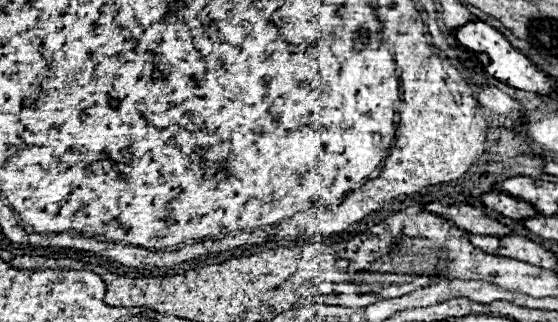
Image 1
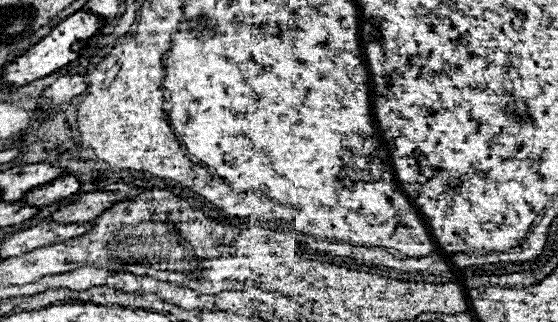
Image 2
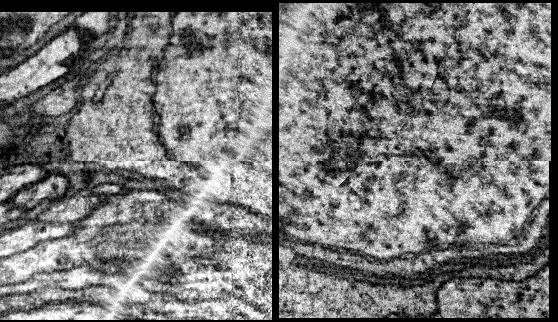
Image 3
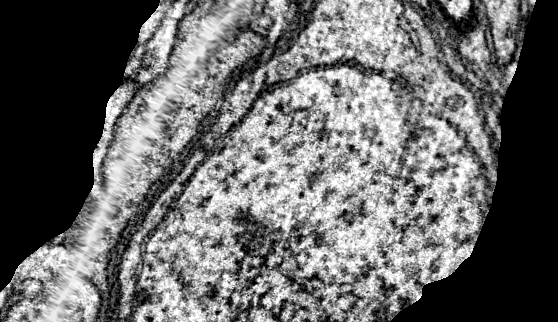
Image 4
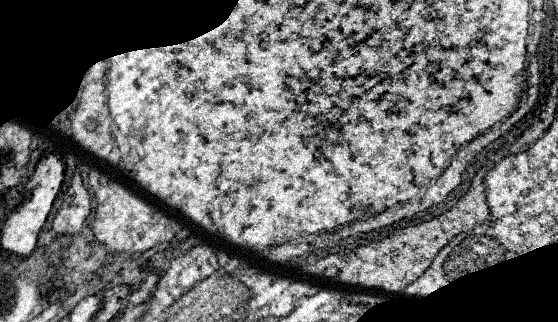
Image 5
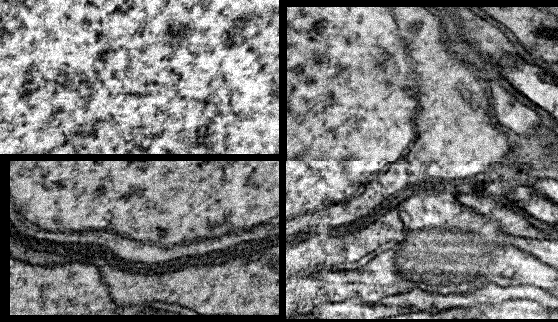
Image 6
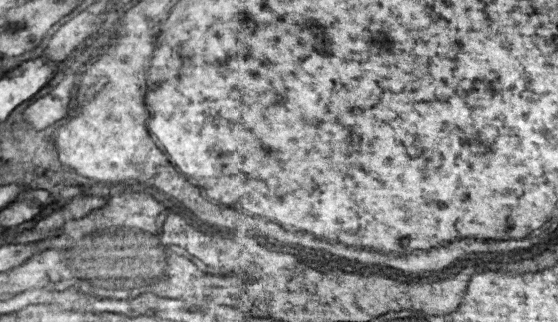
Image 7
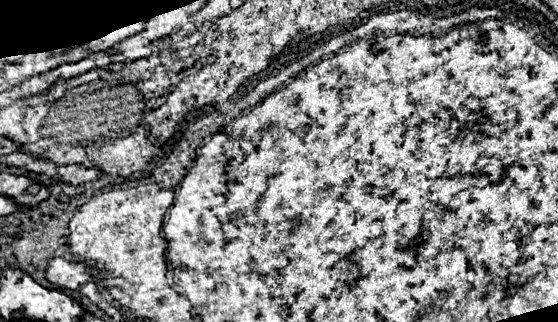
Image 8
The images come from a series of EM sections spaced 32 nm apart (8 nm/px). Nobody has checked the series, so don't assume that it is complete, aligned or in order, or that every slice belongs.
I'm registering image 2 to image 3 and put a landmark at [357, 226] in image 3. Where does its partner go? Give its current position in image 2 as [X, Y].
[387, 225]

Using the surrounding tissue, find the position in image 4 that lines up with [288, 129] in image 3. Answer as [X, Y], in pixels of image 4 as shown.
[299, 195]

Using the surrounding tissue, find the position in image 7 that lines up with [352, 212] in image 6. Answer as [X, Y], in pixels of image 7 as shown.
[212, 215]

